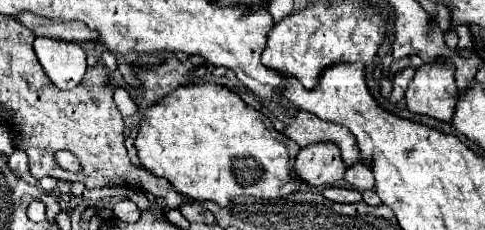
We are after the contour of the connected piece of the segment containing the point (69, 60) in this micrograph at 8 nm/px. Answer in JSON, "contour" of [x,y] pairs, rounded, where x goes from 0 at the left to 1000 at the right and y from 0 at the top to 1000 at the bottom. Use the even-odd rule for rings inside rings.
{"contour":[[[74,161],[70,222],[91,317],[120,387],[157,378],[177,317],[177,239],[157,187]]]}

